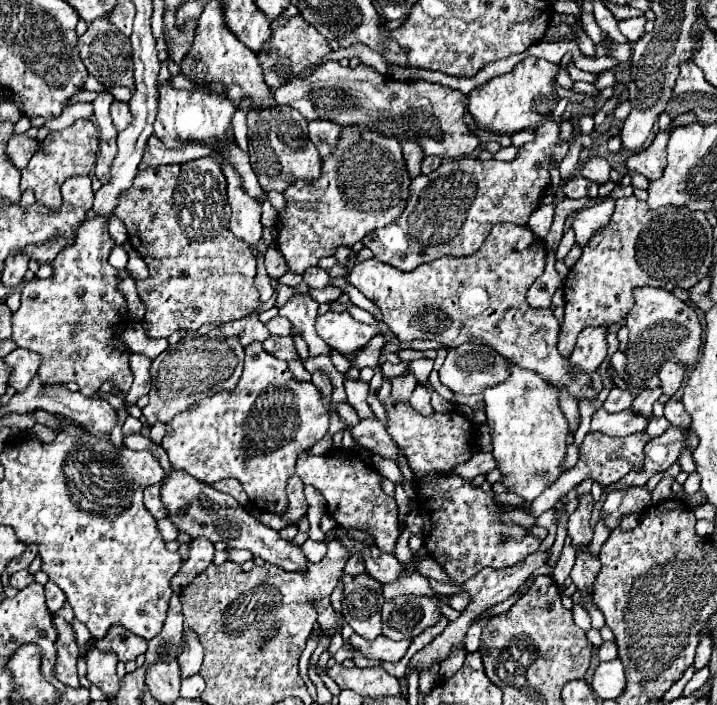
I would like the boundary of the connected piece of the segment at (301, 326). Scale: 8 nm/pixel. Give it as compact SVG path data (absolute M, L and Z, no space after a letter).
M310 294L292 296L292 298L280 308L280 316L288 318L288 320L292 322L292 326L302 332L302 336L304 336L308 348L310 348L310 356L328 354L328 352L330 352L330 346L316 334L318 302L314 302L314 300L310 298Z

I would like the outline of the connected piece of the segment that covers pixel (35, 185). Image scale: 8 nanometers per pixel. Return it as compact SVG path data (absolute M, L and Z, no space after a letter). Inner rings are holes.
M76 120L72 126L64 128L62 132L50 132L46 140L40 146L40 152L32 156L28 166L22 170L22 182L20 190L32 190L36 196L36 202L46 206L52 212L60 210L62 196L60 186L64 180L72 176L86 176L92 172L98 156L98 128L90 120Z

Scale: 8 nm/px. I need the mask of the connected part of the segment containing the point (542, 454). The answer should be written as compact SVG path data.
M514 366L510 368L508 380L484 390L484 402L486 402L486 418L488 418L486 422L490 426L490 436L494 444L494 458L498 462L498 470L502 472L502 486L506 486L506 492L518 494L524 502L533 502L564 474L562 464L566 458L568 420L558 408L558 394L536 372Z

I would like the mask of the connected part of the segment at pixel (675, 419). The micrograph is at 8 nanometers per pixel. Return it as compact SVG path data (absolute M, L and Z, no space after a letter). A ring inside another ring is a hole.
M666 402L666 418L670 420L670 424L684 428L684 432L688 432L690 428L690 416L684 410L682 402Z

